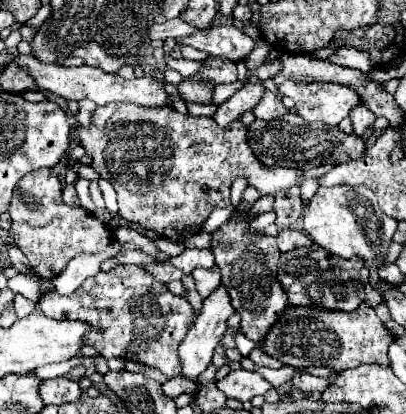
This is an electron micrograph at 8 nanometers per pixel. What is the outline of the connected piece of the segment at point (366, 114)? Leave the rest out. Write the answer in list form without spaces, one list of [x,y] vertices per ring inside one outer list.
[[[357,105],[351,111],[351,121],[353,121],[353,131],[357,135],[363,135],[363,131],[375,121],[375,115],[365,107],[365,105]]]

